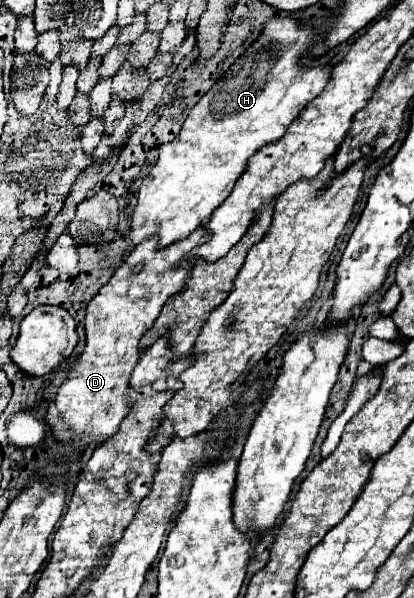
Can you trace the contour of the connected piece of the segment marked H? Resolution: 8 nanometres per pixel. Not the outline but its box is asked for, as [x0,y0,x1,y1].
[127,17,331,249]

